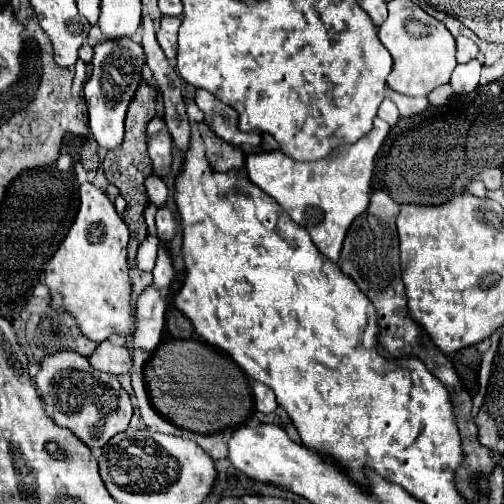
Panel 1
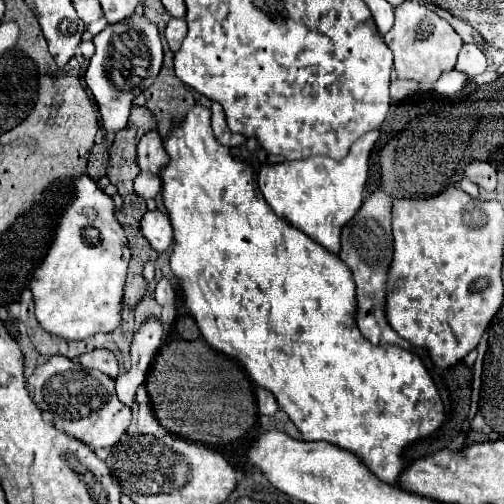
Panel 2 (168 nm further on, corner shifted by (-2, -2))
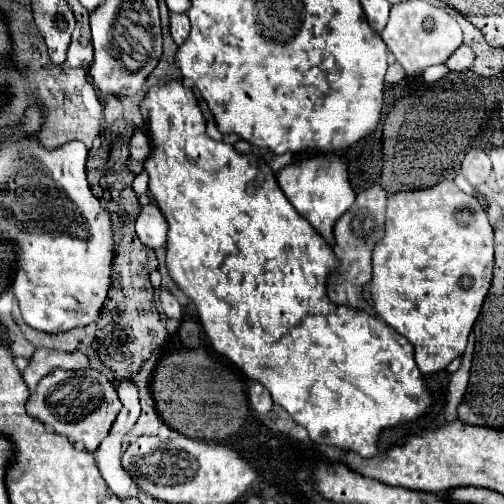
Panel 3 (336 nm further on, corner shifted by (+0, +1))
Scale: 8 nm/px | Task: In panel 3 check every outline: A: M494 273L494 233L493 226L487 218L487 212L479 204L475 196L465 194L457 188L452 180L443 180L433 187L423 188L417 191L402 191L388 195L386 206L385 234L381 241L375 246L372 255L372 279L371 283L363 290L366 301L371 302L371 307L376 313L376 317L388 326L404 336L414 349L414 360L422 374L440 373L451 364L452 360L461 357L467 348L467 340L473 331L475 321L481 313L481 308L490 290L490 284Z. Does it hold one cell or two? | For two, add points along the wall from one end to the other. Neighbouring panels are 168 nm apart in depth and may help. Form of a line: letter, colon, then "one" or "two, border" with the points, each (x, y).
A: one

